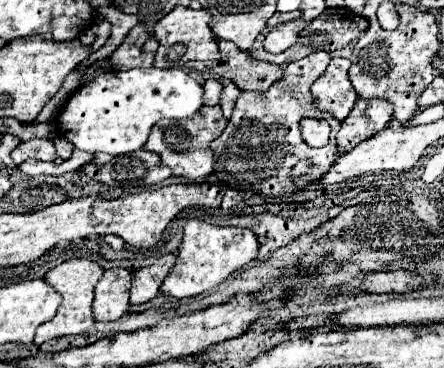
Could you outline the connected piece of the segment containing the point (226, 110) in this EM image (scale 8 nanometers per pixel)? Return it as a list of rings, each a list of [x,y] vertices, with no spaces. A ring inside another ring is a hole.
[[[228,83],[228,85],[222,89],[222,93],[220,93],[220,107],[222,107],[222,113],[224,113],[226,119],[230,119],[238,95],[240,95],[240,89],[238,89],[234,83]]]

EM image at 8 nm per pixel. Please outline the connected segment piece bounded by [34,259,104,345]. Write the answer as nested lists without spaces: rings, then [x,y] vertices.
[[[70,259],[70,261],[64,261],[60,263],[58,267],[54,267],[52,271],[46,273],[46,281],[48,285],[62,295],[62,303],[56,311],[56,315],[46,321],[44,325],[40,325],[36,329],[36,335],[34,335],[34,343],[44,343],[44,341],[50,341],[54,337],[64,337],[64,335],[80,335],[80,333],[86,333],[96,321],[94,321],[94,315],[92,315],[92,301],[94,301],[94,287],[96,283],[100,281],[102,277],[102,267],[88,261],[88,259]]]

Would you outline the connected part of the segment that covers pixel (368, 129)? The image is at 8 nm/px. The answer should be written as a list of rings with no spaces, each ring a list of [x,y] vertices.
[[[358,99],[356,107],[348,115],[348,119],[342,121],[342,127],[338,131],[338,151],[346,153],[360,141],[370,139],[372,135],[382,131],[390,119],[392,103],[388,103],[386,99]]]

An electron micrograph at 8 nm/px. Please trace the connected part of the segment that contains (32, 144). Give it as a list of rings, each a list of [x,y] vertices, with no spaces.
[[[30,139],[20,143],[12,151],[12,159],[16,165],[24,163],[26,159],[36,159],[36,161],[54,161],[56,159],[56,149],[54,143],[48,139]]]

